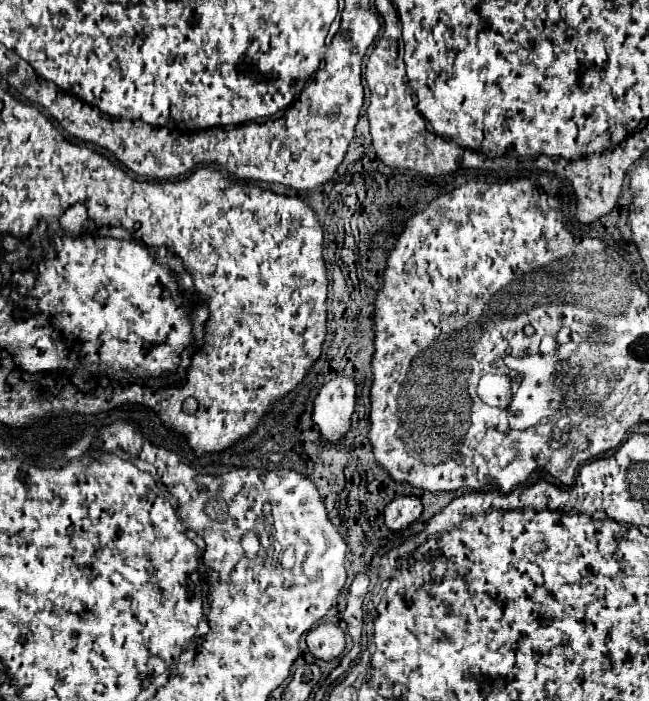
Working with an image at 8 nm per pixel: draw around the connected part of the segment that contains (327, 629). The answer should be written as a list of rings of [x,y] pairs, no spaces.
[[[322,623],[308,631],[306,645],[316,659],[332,661],[344,651],[344,631],[334,623]]]

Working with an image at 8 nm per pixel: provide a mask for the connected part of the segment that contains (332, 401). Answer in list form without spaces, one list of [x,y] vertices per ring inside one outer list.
[[[338,375],[322,385],[314,399],[312,419],[320,427],[320,433],[330,443],[344,437],[350,425],[350,415],[356,401],[356,381],[348,375]]]

